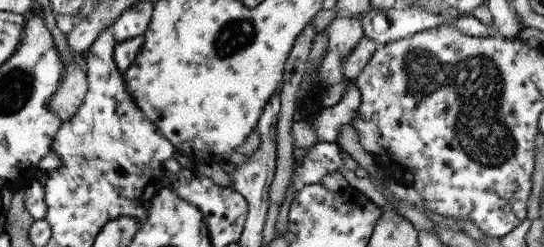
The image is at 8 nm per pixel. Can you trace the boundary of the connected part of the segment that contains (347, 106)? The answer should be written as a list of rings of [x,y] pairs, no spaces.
[[[348,83],[348,91],[343,95],[343,99],[339,99],[337,105],[330,108],[322,106],[316,119],[309,121],[319,142],[334,143],[339,138],[341,126],[353,126],[360,103],[360,90],[355,83]]]

